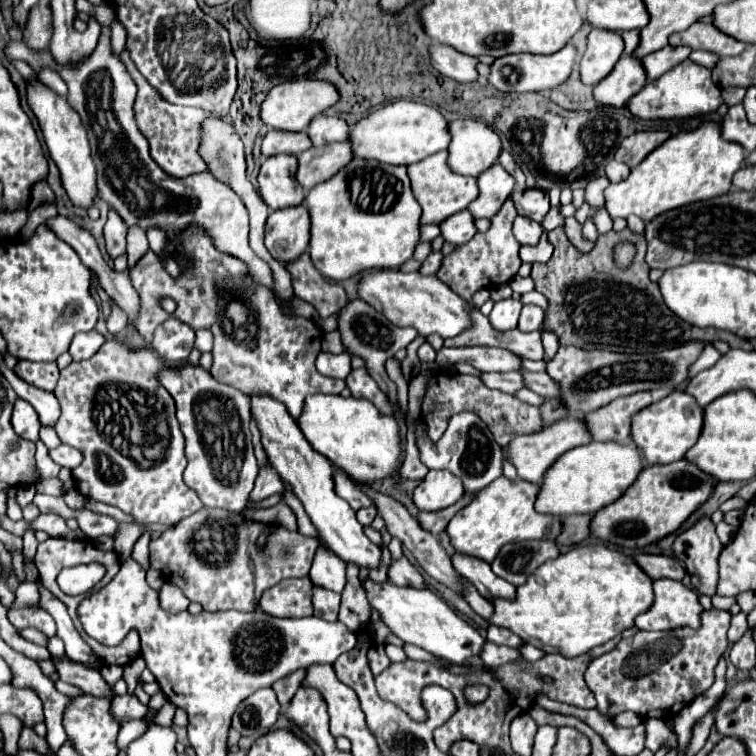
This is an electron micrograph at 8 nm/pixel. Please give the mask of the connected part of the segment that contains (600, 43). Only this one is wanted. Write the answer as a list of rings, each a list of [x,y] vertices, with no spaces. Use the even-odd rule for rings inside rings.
[[[592,29],[588,35],[588,49],[580,63],[580,77],[588,85],[602,81],[616,65],[624,51],[620,33],[608,29]]]

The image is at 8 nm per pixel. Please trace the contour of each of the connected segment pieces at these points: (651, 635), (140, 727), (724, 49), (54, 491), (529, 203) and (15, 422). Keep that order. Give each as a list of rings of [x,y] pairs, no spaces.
[[[708,609],[700,613],[698,629],[678,627],[670,631],[638,631],[634,637],[622,639],[612,651],[596,657],[586,671],[586,683],[598,701],[598,711],[612,717],[624,711],[634,711],[644,719],[656,717],[664,721],[672,715],[678,715],[690,701],[694,701],[714,683],[714,667],[718,665],[718,659],[724,655],[728,647],[728,627],[730,611]]]
[[[136,719],[136,721],[126,721],[120,727],[120,735],[118,735],[118,743],[120,749],[126,749],[134,739],[138,739],[144,731],[146,731],[146,721],[144,719]]]
[[[694,23],[686,31],[672,33],[670,43],[688,45],[692,49],[714,51],[718,55],[740,55],[740,51],[744,51],[744,47],[746,47],[744,43],[722,33],[714,23]]]
[[[42,479],[36,483],[36,491],[48,493],[48,495],[64,495],[62,491],[62,481],[60,479]]]
[[[526,189],[522,193],[514,191],[512,199],[514,199],[518,215],[528,217],[528,219],[538,221],[538,223],[546,217],[546,213],[550,209],[548,195],[544,191],[540,191],[540,189]]]
[[[22,399],[16,401],[14,413],[12,413],[12,427],[14,427],[16,435],[20,435],[22,439],[28,439],[34,443],[38,441],[40,421],[38,421],[38,415],[30,403],[24,403]]]

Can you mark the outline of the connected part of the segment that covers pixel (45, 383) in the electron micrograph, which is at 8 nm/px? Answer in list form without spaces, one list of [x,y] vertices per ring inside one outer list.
[[[18,361],[14,371],[26,379],[30,385],[36,385],[44,391],[54,391],[60,371],[56,363],[32,363],[32,361]]]

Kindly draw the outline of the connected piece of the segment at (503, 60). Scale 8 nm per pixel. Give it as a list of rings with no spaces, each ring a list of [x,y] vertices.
[[[566,45],[564,49],[560,49],[558,53],[552,53],[552,55],[532,55],[532,53],[504,55],[504,57],[494,59],[494,63],[490,65],[488,83],[502,93],[528,93],[528,91],[552,89],[552,87],[558,87],[560,83],[564,83],[564,79],[568,79],[574,59],[576,59],[574,45]]]

